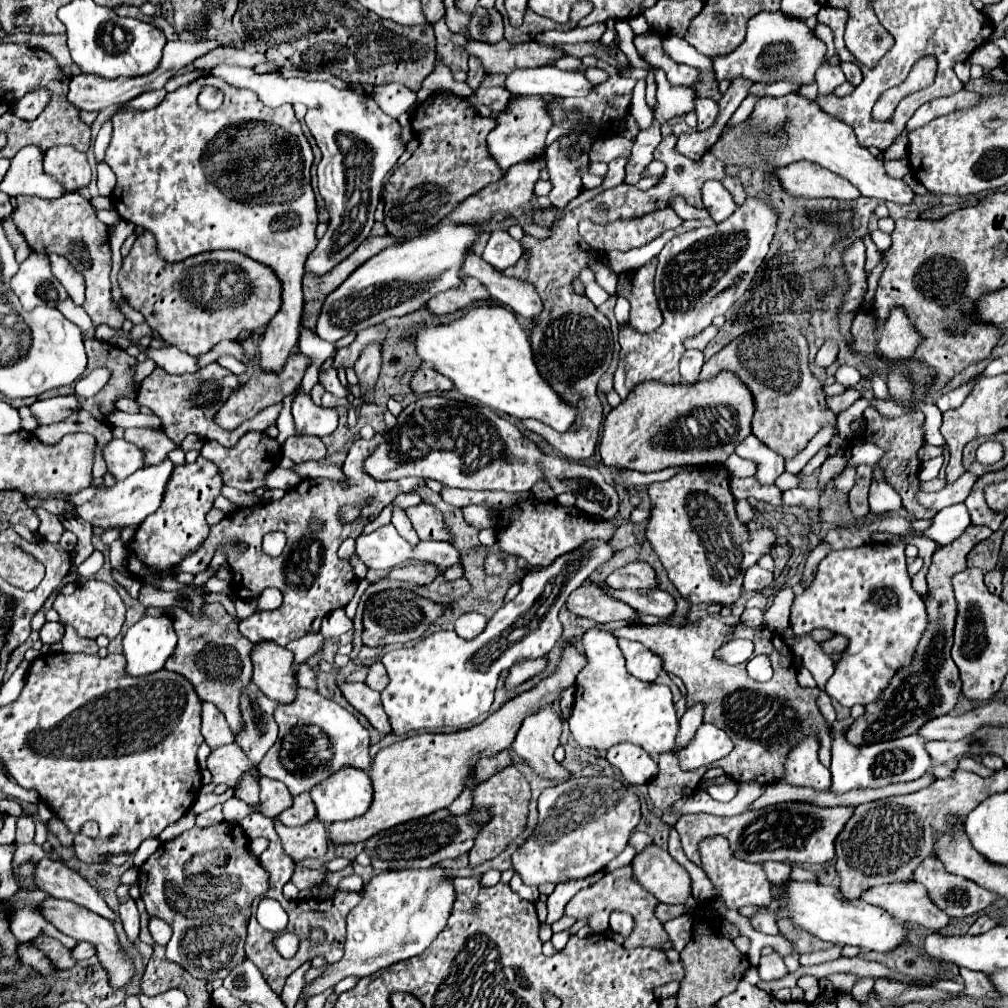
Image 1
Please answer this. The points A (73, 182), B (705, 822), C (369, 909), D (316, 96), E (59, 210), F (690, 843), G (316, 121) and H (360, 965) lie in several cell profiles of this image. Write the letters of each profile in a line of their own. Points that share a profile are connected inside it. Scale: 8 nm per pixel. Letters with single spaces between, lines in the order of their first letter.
A
B F
C H
D G
E

